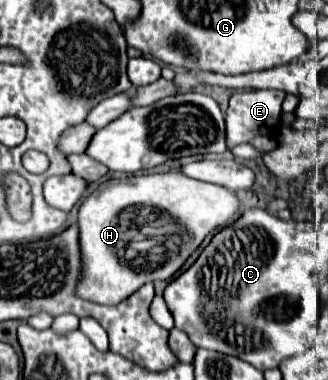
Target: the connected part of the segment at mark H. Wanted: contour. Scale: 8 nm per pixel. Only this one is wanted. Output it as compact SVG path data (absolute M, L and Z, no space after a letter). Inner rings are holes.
M177 170L141 174L95 190L79 206L83 278L77 294L85 300L113 306L145 282L169 280L213 228L229 226L241 212L241 204L231 190L193 180ZM147 238L159 240L167 250L139 252L131 246L135 240Z

